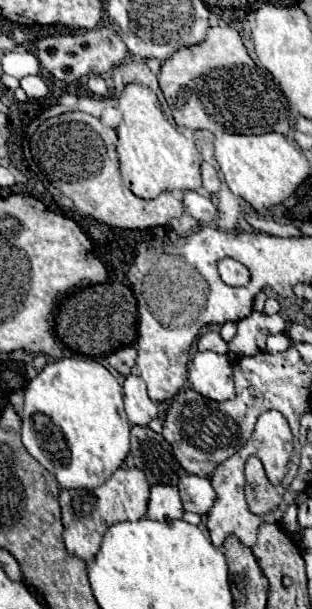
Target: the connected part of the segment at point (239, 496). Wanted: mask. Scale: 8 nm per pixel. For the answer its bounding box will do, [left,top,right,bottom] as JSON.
[206,456,286,548]

